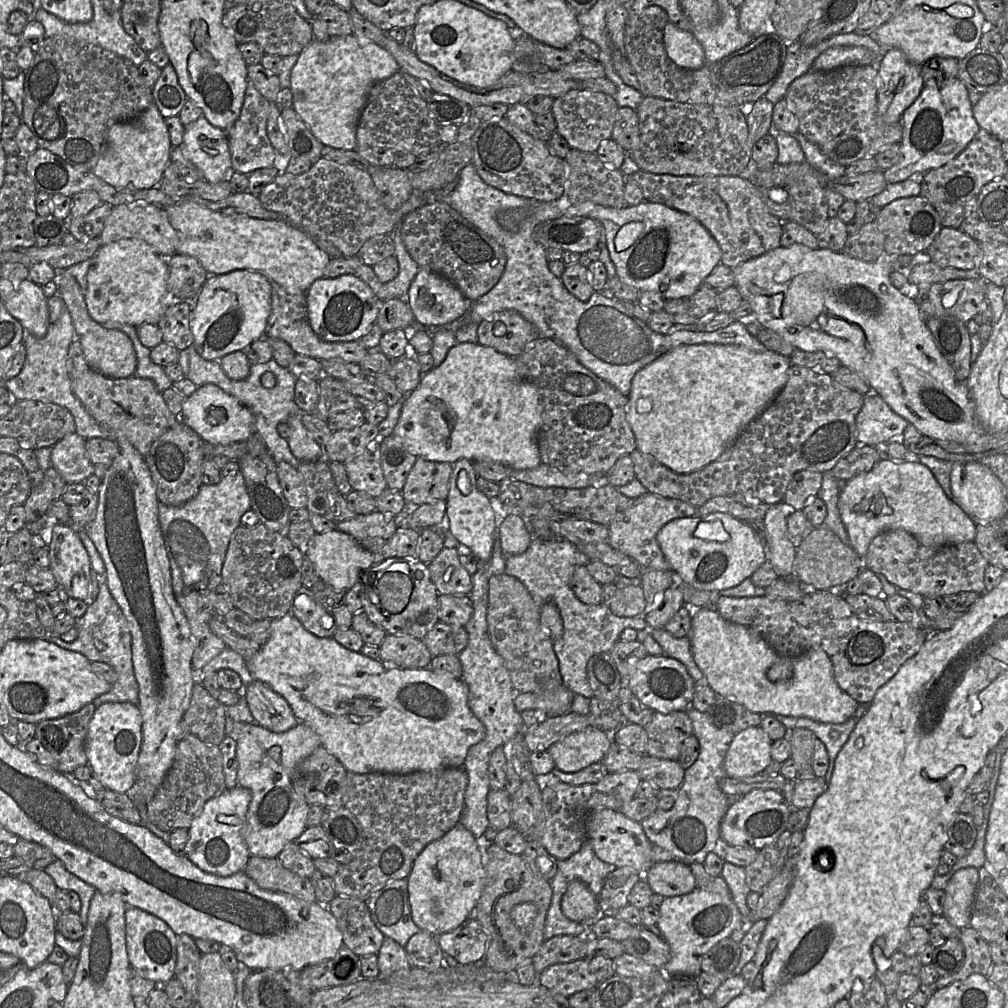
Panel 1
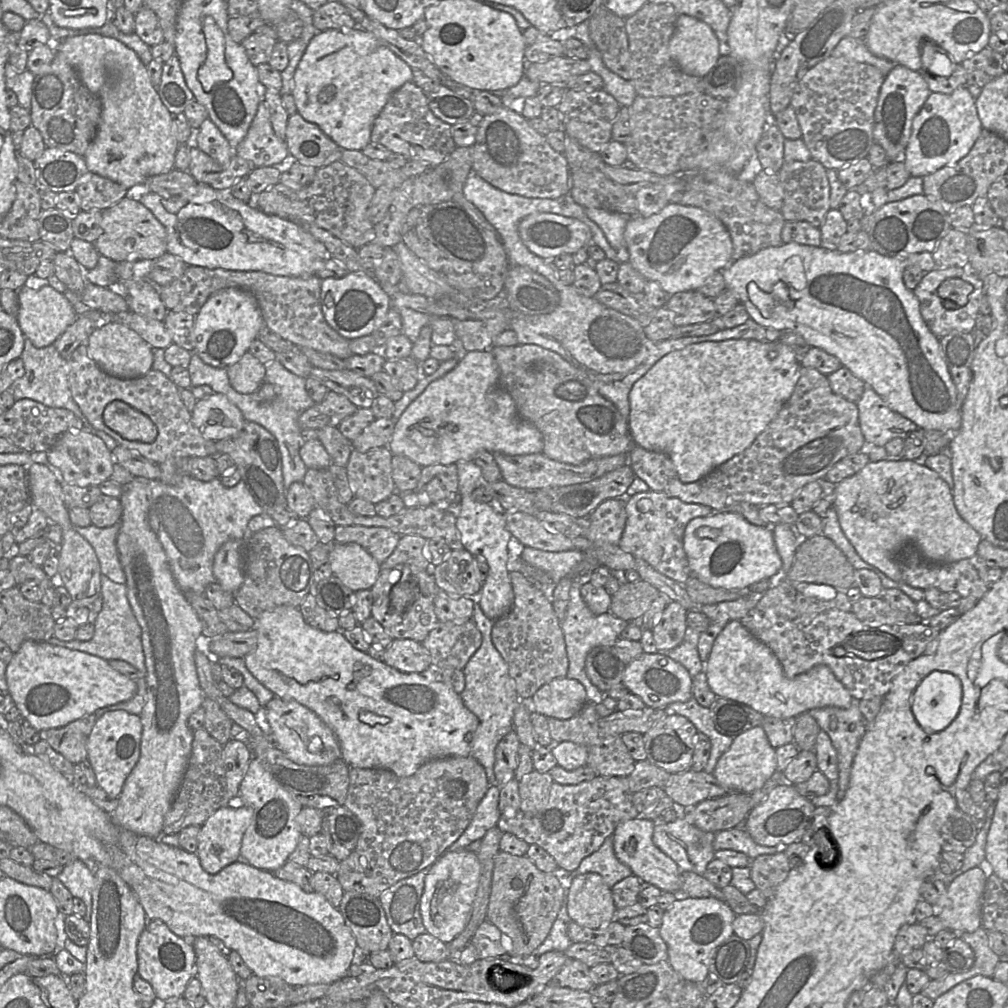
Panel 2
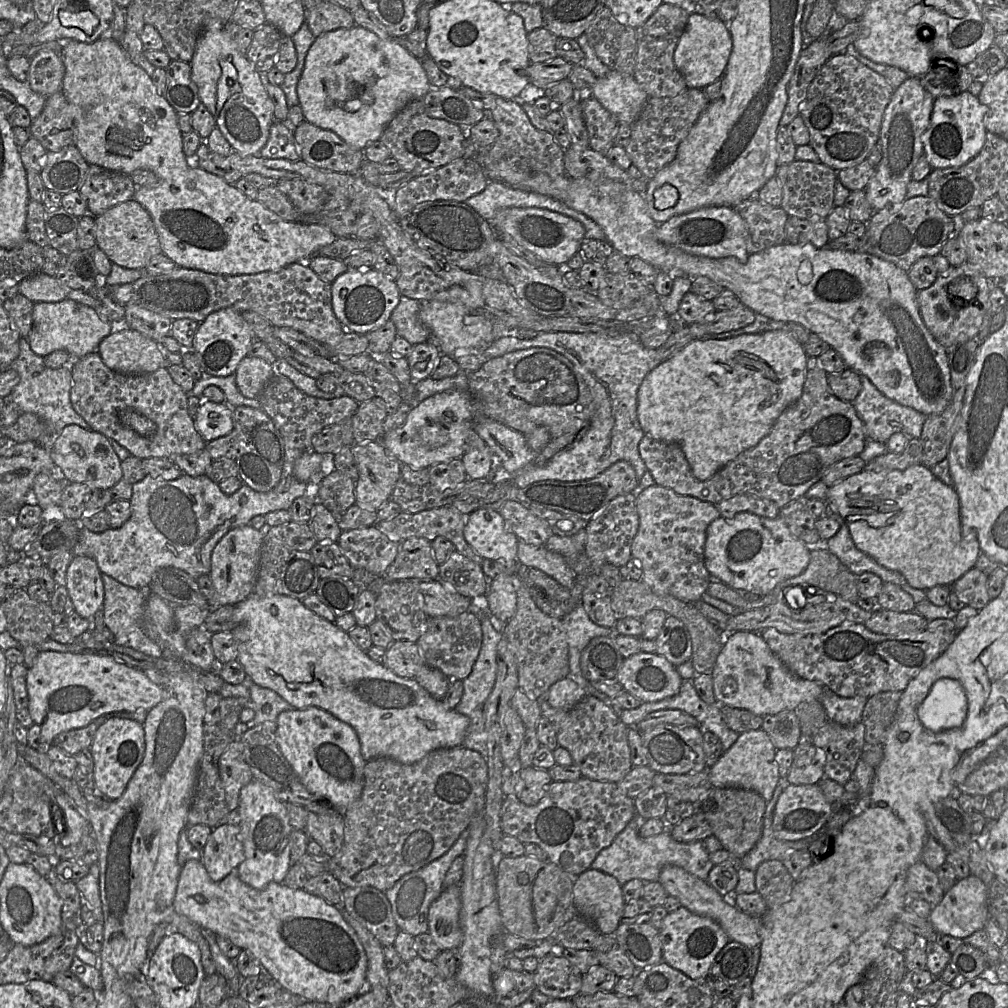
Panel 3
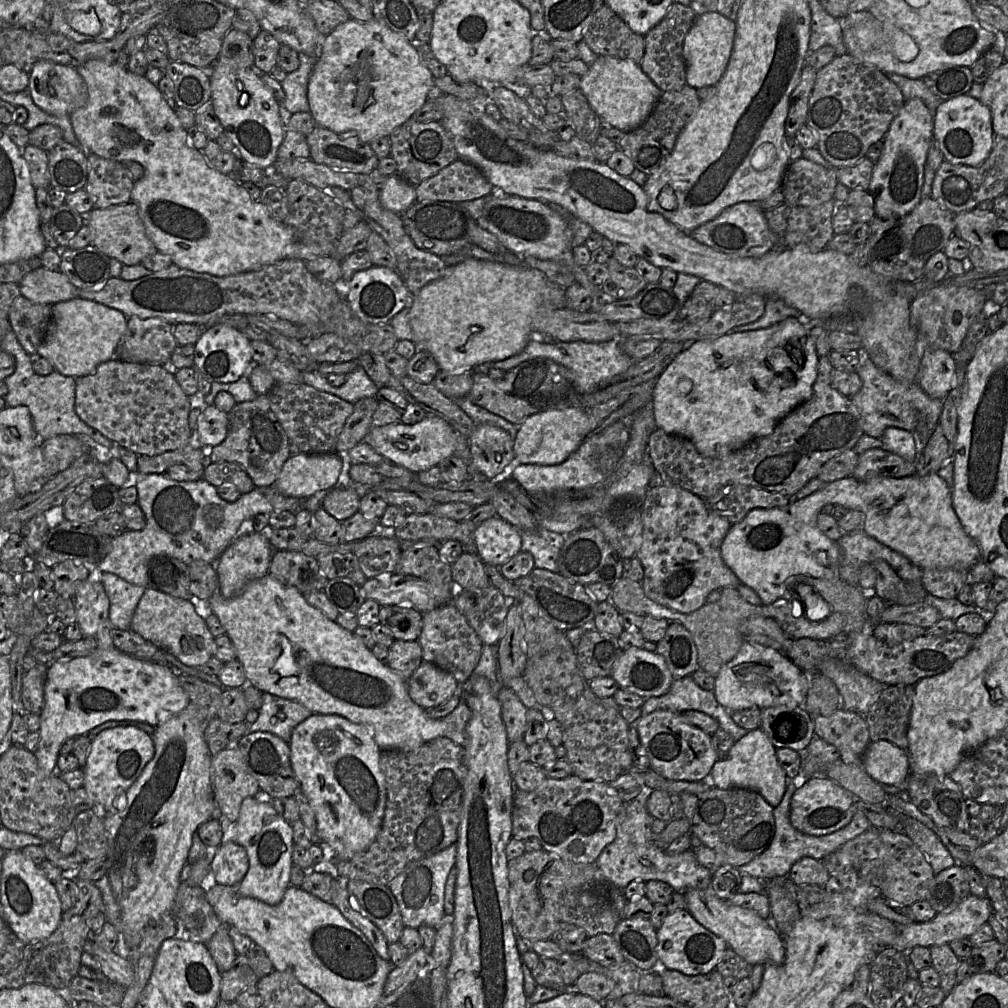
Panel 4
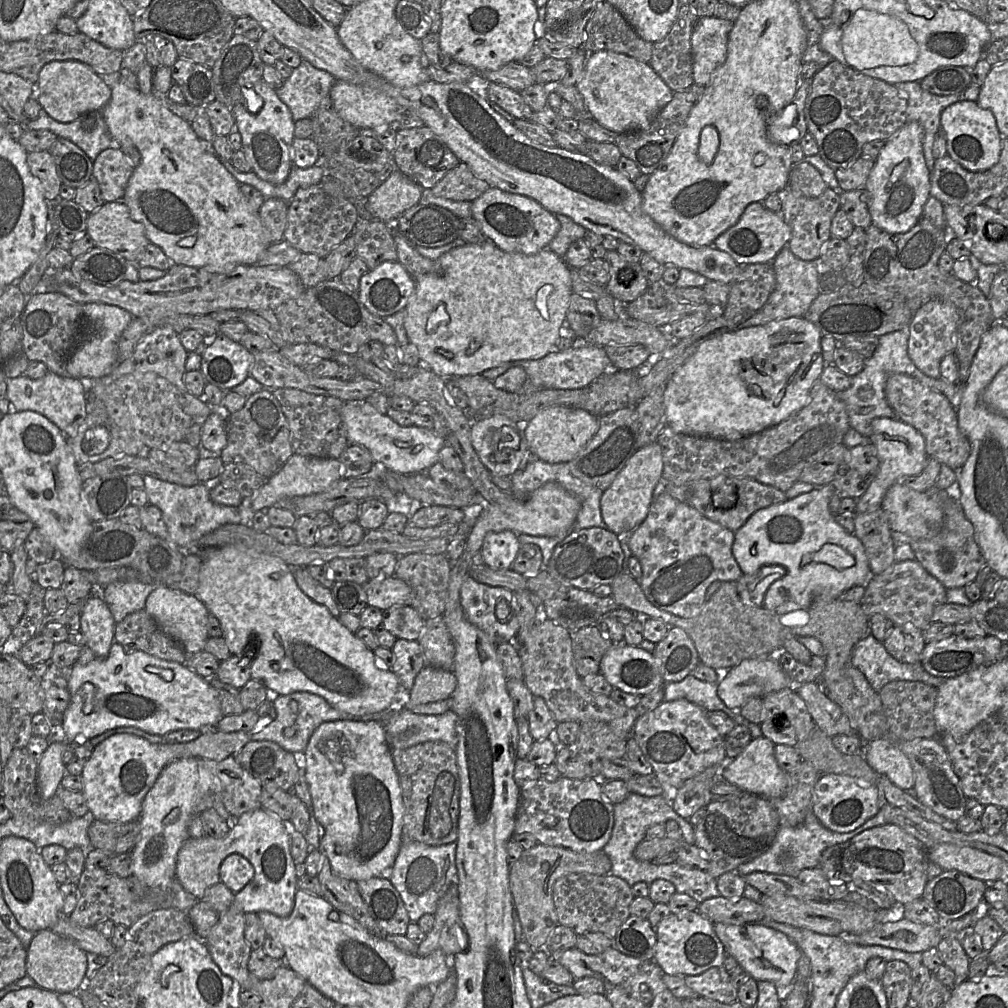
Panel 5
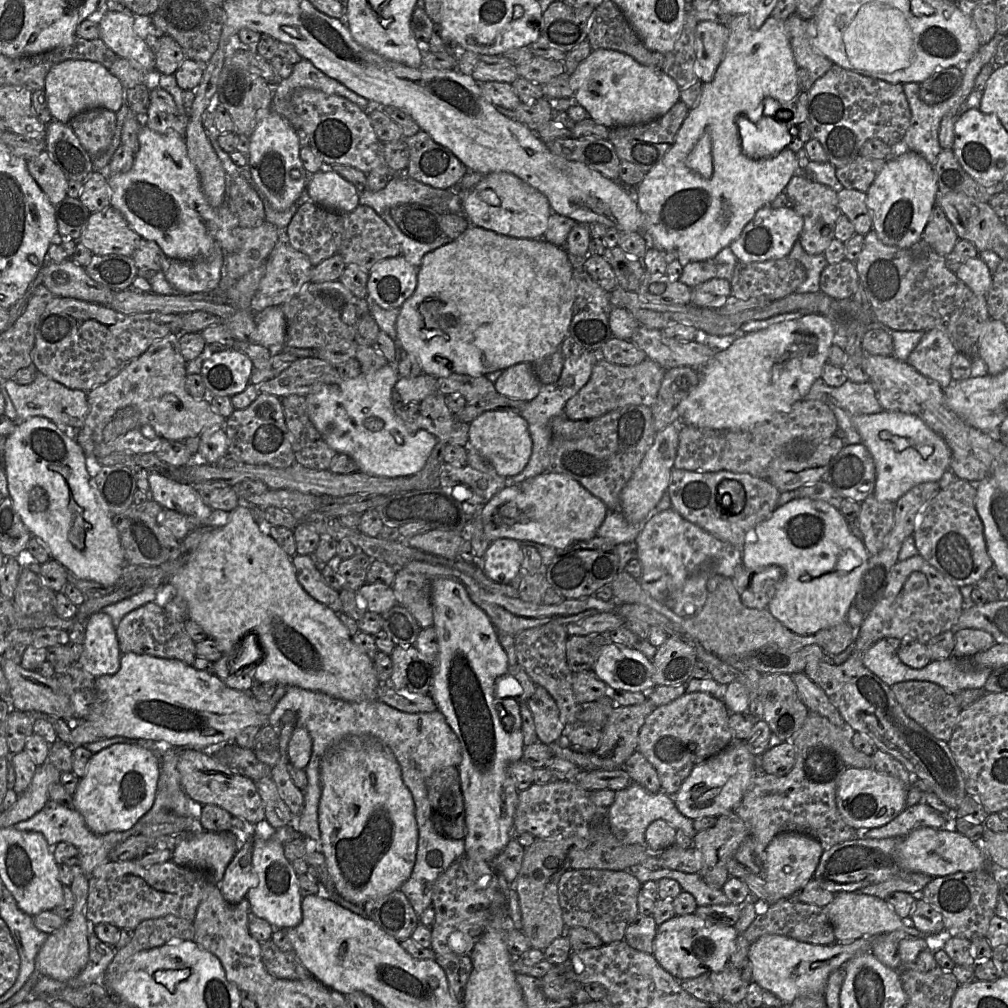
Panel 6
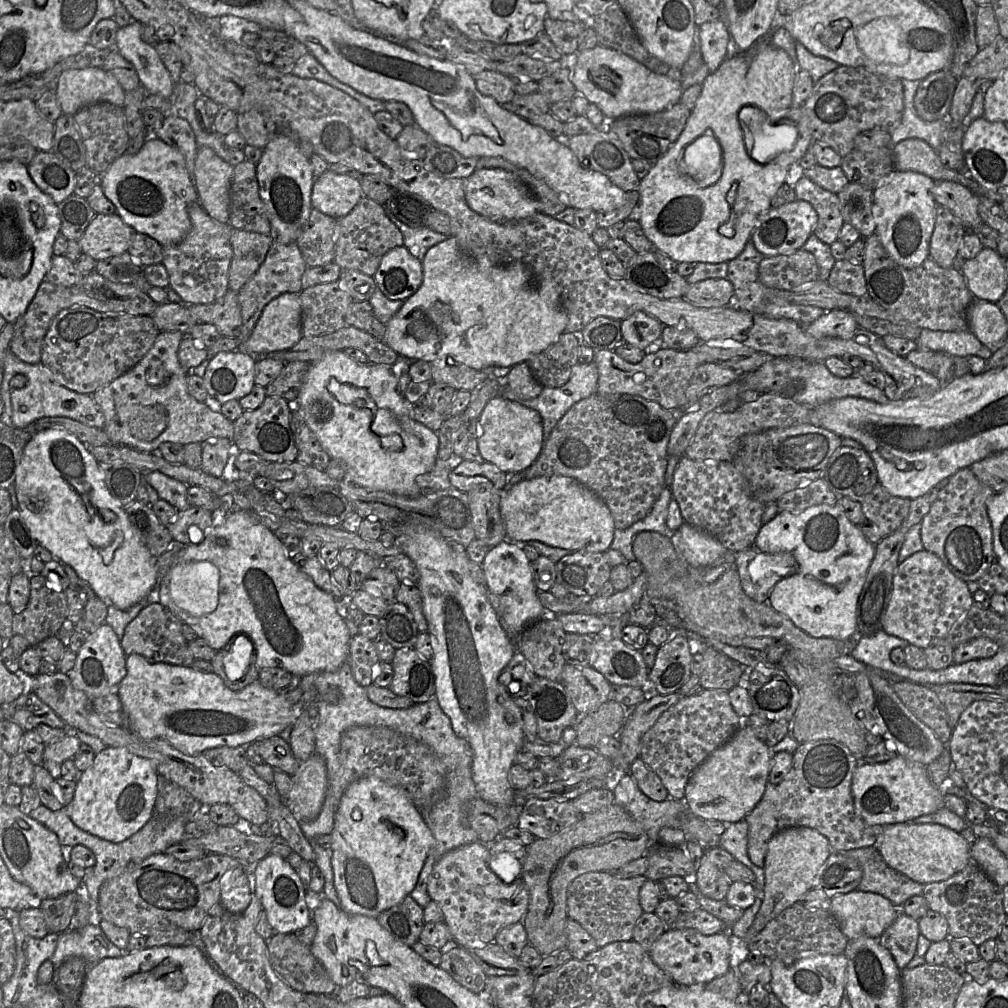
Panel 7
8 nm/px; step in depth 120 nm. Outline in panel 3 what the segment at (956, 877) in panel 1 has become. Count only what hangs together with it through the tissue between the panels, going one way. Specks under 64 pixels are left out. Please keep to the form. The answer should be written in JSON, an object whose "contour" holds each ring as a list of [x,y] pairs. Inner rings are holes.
{"contour":[[[970,875],[956,881],[955,885],[944,894],[942,900],[933,907],[928,919],[936,935],[964,939],[984,929],[989,918],[987,885],[978,877]]]}

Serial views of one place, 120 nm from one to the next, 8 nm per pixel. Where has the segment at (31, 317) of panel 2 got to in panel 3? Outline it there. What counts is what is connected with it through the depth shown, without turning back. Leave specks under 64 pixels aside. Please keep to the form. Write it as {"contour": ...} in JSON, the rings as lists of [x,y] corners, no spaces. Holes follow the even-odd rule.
{"contour":[[[65,299],[55,303],[34,303],[32,328],[27,341],[38,356],[45,357],[54,351],[64,350],[71,356],[71,360],[74,360],[97,351],[100,342],[111,332],[111,323],[102,320],[93,308]]]}

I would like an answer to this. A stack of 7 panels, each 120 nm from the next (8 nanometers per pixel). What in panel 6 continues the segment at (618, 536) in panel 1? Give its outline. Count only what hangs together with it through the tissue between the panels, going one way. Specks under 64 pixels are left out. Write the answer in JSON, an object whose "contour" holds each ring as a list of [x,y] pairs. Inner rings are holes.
{"contour":[[[673,508],[655,513],[654,515],[652,515],[646,522],[642,531],[639,533],[639,535],[635,539],[634,546],[635,546],[635,557],[641,563],[642,575],[641,575],[641,578],[639,579],[639,583],[641,587],[643,588],[643,590],[646,591],[653,599],[663,604],[664,606],[669,608],[672,612],[674,612],[675,614],[683,618],[694,617],[702,611],[706,603],[707,596],[708,596],[708,591],[706,587],[707,582],[711,577],[713,577],[714,575],[723,575],[724,577],[733,578],[733,576],[736,573],[737,568],[742,565],[742,551],[739,547],[736,547],[728,542],[725,542],[716,538],[715,536],[703,530],[699,526],[684,519]]]}

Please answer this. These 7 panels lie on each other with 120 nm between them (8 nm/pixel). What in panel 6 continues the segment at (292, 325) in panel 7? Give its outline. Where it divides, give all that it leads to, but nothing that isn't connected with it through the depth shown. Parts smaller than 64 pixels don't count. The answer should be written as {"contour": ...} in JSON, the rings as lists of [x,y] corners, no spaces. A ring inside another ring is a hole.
{"contour":[[[272,306],[255,314],[255,344],[270,350],[284,346],[287,323],[281,306]]]}

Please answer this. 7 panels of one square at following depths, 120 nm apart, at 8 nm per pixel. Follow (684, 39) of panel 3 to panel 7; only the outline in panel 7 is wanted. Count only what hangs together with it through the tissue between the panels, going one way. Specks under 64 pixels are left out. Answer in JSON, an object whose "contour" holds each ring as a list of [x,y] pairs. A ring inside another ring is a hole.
{"contour":[[[722,20],[705,22],[699,27],[701,55],[710,73],[715,72],[721,63],[732,53],[730,33]]]}

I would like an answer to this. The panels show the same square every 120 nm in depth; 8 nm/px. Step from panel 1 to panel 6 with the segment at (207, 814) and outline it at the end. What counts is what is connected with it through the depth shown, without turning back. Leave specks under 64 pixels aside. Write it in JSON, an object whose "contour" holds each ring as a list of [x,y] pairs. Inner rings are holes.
{"contour":[[[251,840],[241,844],[227,866],[222,880],[216,883],[223,898],[229,903],[236,904],[242,901],[249,889],[258,884],[257,875],[252,867],[252,850]]]}

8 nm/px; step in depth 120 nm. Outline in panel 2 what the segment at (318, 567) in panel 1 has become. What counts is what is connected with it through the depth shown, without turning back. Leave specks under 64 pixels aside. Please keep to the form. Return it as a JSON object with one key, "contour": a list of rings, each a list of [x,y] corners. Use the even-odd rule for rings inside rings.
{"contour":[[[333,543],[328,553],[334,576],[352,591],[371,589],[379,573],[379,563],[356,543]]]}

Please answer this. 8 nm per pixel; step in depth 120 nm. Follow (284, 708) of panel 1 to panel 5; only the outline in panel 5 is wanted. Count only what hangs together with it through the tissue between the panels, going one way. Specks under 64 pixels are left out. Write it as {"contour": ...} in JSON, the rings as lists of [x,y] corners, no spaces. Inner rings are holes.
{"contour":[[[340,720],[319,725],[301,757],[311,795],[312,813],[320,827],[319,850],[327,857],[333,871],[345,879],[357,882],[384,876],[399,853],[404,805],[391,751],[381,722]]]}

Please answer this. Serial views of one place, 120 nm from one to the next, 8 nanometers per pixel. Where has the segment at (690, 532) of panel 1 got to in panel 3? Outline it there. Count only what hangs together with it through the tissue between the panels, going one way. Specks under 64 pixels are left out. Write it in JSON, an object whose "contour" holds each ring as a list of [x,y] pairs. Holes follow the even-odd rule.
{"contour":[[[749,512],[738,513],[733,518],[720,516],[707,528],[705,542],[705,565],[711,576],[735,590],[745,590],[765,596],[778,583],[801,574],[810,561],[810,548],[792,535],[786,523],[777,518],[763,518]]]}

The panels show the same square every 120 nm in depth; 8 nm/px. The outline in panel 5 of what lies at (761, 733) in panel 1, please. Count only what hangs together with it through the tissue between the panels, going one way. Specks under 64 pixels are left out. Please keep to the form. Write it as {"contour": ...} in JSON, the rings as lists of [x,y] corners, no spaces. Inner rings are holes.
{"contour":[[[760,736],[752,739],[739,755],[727,760],[721,769],[721,778],[743,791],[765,798],[777,798],[784,794],[788,785],[788,774],[777,764],[774,746],[768,738]]]}

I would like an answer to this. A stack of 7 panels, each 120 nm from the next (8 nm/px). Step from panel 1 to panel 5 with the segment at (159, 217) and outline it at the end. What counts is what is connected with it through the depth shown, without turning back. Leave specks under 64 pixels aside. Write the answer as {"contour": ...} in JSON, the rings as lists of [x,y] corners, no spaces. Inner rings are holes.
{"contour":[[[123,201],[105,202],[87,219],[87,233],[96,247],[135,262],[150,243],[144,226],[135,221]]]}

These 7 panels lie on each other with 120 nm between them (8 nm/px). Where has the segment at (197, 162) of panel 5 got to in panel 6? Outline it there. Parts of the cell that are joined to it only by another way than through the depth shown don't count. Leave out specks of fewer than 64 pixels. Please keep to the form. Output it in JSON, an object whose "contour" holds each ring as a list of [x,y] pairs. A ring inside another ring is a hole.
{"contour":[[[143,125],[138,134],[139,150],[132,168],[125,173],[108,176],[111,206],[118,209],[131,228],[142,238],[156,242],[170,259],[195,260],[209,256],[217,249],[224,253],[236,250],[233,229],[239,225],[238,218],[227,202],[213,207],[201,186],[200,175],[188,156],[186,135],[160,134]]]}

